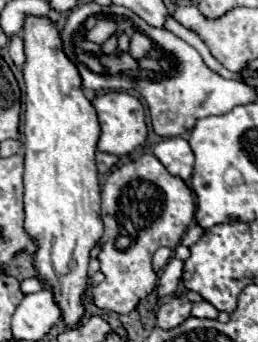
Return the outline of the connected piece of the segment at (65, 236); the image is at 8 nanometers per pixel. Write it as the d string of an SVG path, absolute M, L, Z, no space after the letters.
M26 16L24 26L22 26L22 40L24 40L24 54L26 54L26 62L24 62L24 84L26 84L26 124L24 124L24 210L26 210L26 220L24 220L24 230L36 240L38 250L36 250L36 270L38 270L38 278L46 280L48 286L54 290L56 302L62 308L62 316L66 320L68 326L76 326L82 320L84 314L84 306L82 306L82 294L86 288L86 280L88 280L88 262L90 262L90 250L94 248L94 244L100 240L102 236L102 218L100 218L100 182L98 182L98 168L96 168L96 142L100 136L100 126L98 126L98 118L96 118L96 110L92 106L92 102L84 96L82 92L82 78L80 72L76 70L76 66L72 64L72 60L64 54L62 48L62 38L60 38L60 30L58 26L44 16Z

